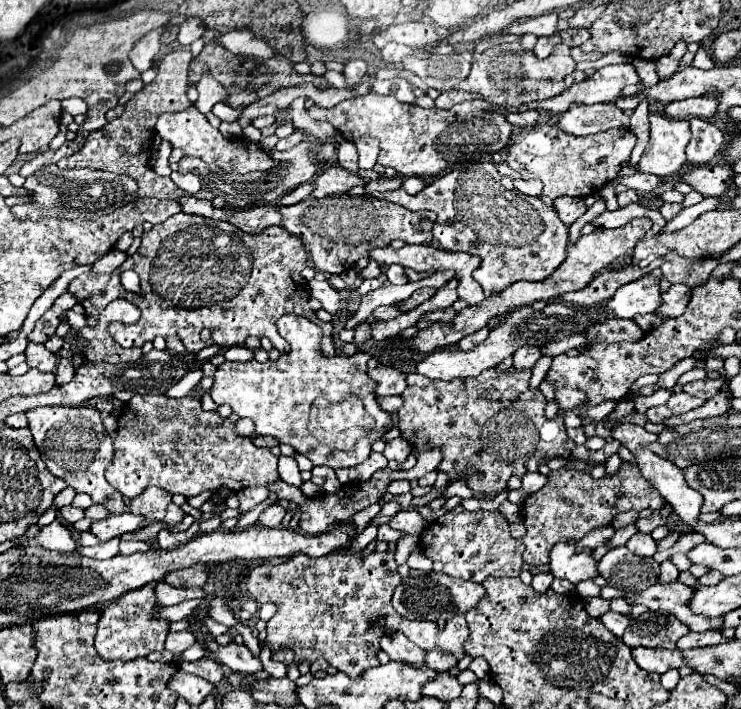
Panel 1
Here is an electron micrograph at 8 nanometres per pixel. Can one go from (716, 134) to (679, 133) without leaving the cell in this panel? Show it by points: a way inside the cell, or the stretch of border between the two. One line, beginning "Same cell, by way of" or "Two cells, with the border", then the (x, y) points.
Two cells, with the border (687, 164), (686, 149), (692, 138), (689, 121)

